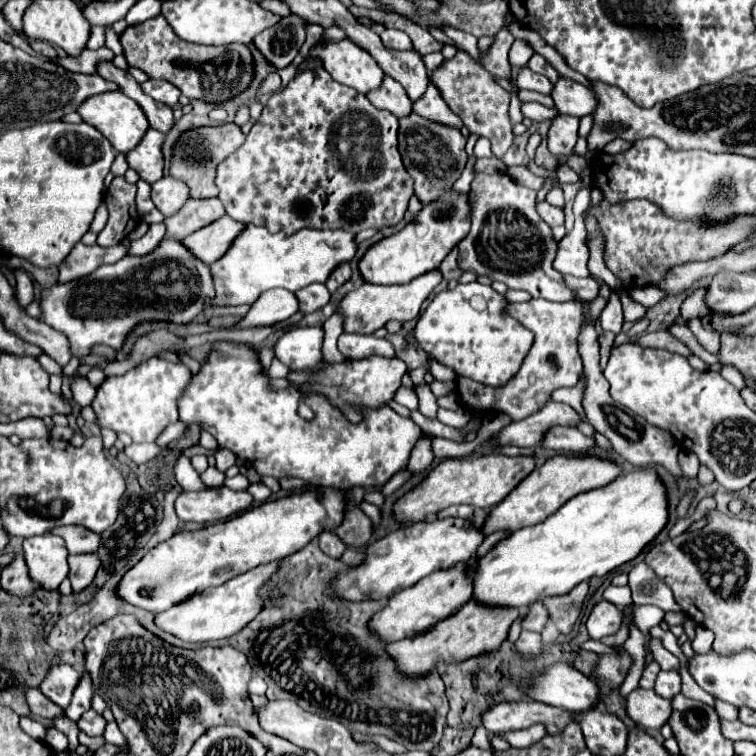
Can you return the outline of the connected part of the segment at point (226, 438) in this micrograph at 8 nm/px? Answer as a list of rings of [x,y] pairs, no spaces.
[[[215,342],[215,350],[201,366],[201,372],[193,376],[185,394],[179,400],[179,420],[185,424],[201,424],[209,430],[219,448],[231,450],[235,456],[249,460],[261,476],[273,476],[277,480],[285,476],[301,478],[307,484],[329,486],[337,490],[349,490],[353,486],[381,486],[395,472],[407,466],[409,454],[421,436],[421,428],[411,420],[399,416],[389,406],[379,410],[367,410],[365,420],[359,424],[349,424],[345,416],[333,408],[323,396],[311,394],[307,404],[315,410],[315,420],[307,422],[297,416],[297,406],[301,400],[301,392],[295,388],[287,390],[271,390],[267,372],[261,372],[257,352],[249,344],[237,342]]]

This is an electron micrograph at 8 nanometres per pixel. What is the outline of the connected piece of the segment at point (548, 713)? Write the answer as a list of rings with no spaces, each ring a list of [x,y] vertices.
[[[517,700],[517,702],[501,702],[481,714],[481,724],[491,734],[501,734],[509,730],[523,730],[531,724],[543,722],[549,728],[549,734],[559,734],[565,724],[569,724],[573,712],[553,708],[547,704],[539,704],[533,700]]]

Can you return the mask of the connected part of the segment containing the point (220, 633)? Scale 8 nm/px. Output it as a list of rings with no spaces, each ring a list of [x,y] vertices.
[[[271,562],[265,566],[257,566],[233,580],[225,582],[219,588],[209,588],[161,614],[155,616],[155,624],[165,632],[185,640],[185,642],[209,642],[219,638],[229,638],[245,628],[263,608],[263,596],[259,590],[281,570],[281,562]]]

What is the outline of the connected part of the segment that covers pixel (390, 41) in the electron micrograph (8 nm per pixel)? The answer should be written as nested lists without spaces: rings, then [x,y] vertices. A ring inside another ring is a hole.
[[[385,30],[385,32],[381,34],[381,42],[383,42],[387,48],[393,48],[393,50],[413,48],[409,36],[407,36],[405,32],[401,32],[401,30]]]

